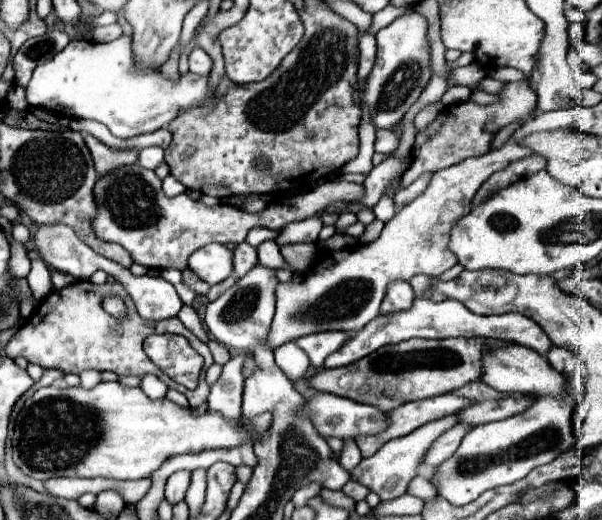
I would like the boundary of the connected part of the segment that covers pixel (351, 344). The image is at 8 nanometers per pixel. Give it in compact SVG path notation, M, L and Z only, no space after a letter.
M416 297L410 309L394 311L388 315L378 315L376 319L372 319L362 331L354 333L334 355L330 355L324 363L324 367L336 369L336 367L350 365L366 355L374 353L376 349L380 349L384 345L394 345L394 343L400 343L400 341L406 341L412 337L424 337L424 339L448 339L448 337L506 339L506 341L524 345L528 349L534 349L540 355L548 353L548 349L550 349L550 339L546 339L546 335L542 335L542 329L532 319L526 319L524 315L518 315L518 313L478 315L478 313L472 313L470 309L466 309L462 303L452 301L452 299L446 299L442 303L434 303L430 299Z

